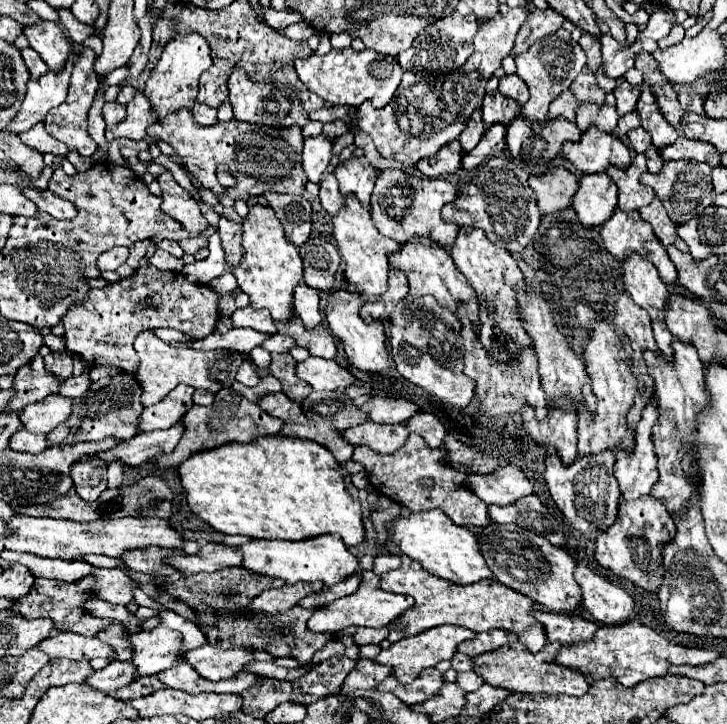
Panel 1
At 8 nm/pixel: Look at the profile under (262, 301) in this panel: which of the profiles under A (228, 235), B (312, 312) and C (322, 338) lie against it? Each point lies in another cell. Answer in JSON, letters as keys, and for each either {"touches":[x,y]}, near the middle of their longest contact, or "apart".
{"A":{"touches":[241,247]},"B":{"touches":[293,297]},"C":{"touches":[283,320]}}

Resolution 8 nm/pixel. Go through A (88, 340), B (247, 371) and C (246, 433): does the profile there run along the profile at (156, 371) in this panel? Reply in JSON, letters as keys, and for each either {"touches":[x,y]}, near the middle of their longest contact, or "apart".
{"A":{"touches":[136,350]},"B":{"touches":[238,370]},"C":{"touches":[223,388]}}

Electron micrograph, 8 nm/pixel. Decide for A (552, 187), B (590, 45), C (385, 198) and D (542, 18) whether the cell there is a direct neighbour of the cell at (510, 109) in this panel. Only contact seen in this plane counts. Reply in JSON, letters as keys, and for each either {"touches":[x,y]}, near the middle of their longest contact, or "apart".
{"A":"apart","B":"apart","C":"apart","D":"apart"}

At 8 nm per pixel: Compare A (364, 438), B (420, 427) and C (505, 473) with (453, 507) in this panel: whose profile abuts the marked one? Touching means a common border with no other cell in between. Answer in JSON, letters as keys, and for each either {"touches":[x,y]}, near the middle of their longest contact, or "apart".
{"A":{"touches":[384,453]},"B":{"touches":[425,440]},"C":{"touches":[474,491]}}

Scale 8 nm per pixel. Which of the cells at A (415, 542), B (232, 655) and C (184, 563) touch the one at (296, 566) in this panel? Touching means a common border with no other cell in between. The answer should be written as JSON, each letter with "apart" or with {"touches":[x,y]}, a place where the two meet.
{"A":"apart","B":"apart","C":{"touches":[241,556]}}

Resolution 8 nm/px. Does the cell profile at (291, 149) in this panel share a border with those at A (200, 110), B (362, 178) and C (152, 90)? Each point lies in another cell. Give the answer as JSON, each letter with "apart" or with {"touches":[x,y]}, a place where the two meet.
{"A":{"touches":[199,122]},"B":"apart","C":{"touches":[174,111]}}

